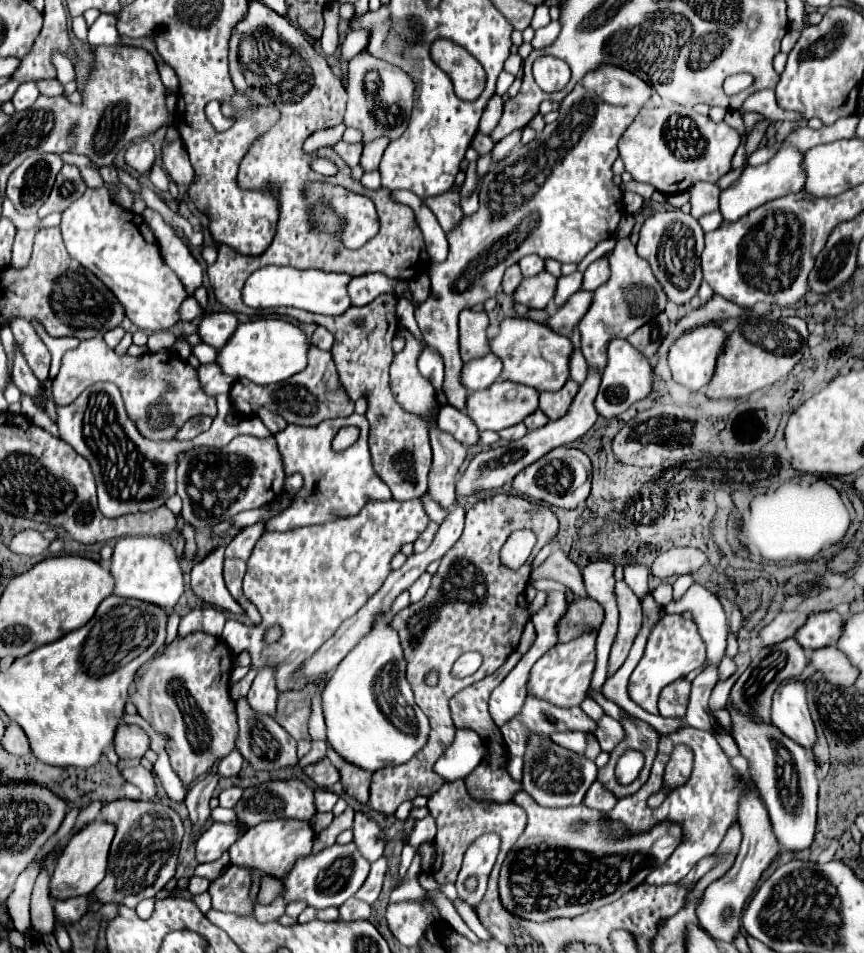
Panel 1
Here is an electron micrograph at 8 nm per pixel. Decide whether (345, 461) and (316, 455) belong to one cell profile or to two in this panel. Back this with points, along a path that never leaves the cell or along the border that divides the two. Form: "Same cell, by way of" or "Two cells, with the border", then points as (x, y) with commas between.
Same cell, by way of (330, 463)

